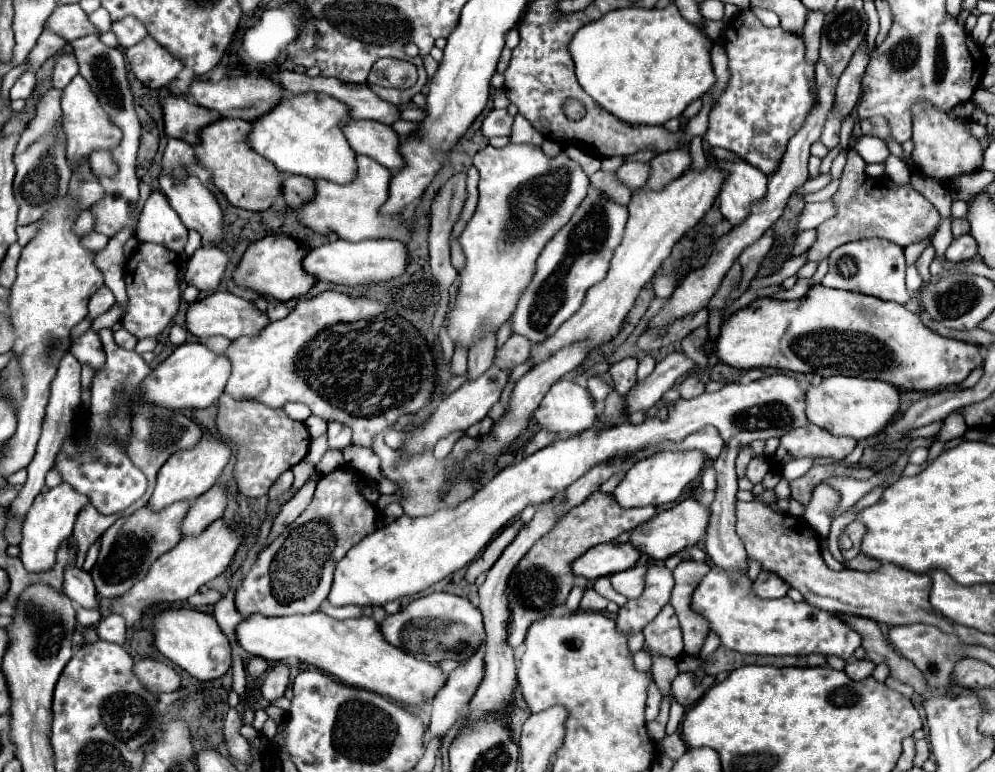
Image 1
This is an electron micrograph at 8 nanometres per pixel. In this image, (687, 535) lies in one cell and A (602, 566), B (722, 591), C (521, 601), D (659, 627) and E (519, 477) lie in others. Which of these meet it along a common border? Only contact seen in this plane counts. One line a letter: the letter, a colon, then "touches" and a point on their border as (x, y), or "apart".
A: touches (636, 546)
B: apart
C: touches (646, 521)
D: apart
E: touches (707, 525)

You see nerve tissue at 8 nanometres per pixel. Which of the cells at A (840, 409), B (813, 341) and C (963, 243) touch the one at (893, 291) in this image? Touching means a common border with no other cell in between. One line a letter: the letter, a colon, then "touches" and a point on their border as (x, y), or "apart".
A: apart
B: touches (863, 294)
C: apart

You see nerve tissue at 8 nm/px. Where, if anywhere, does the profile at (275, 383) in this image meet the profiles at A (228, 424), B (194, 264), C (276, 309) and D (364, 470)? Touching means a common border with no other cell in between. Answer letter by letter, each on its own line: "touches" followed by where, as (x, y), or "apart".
A: touches (252, 401)
B: apart
C: touches (282, 318)
D: touches (360, 445)

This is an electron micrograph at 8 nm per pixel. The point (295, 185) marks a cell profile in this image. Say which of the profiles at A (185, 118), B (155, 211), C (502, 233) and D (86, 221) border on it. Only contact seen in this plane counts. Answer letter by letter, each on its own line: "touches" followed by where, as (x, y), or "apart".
A: apart
B: apart
C: apart
D: apart

